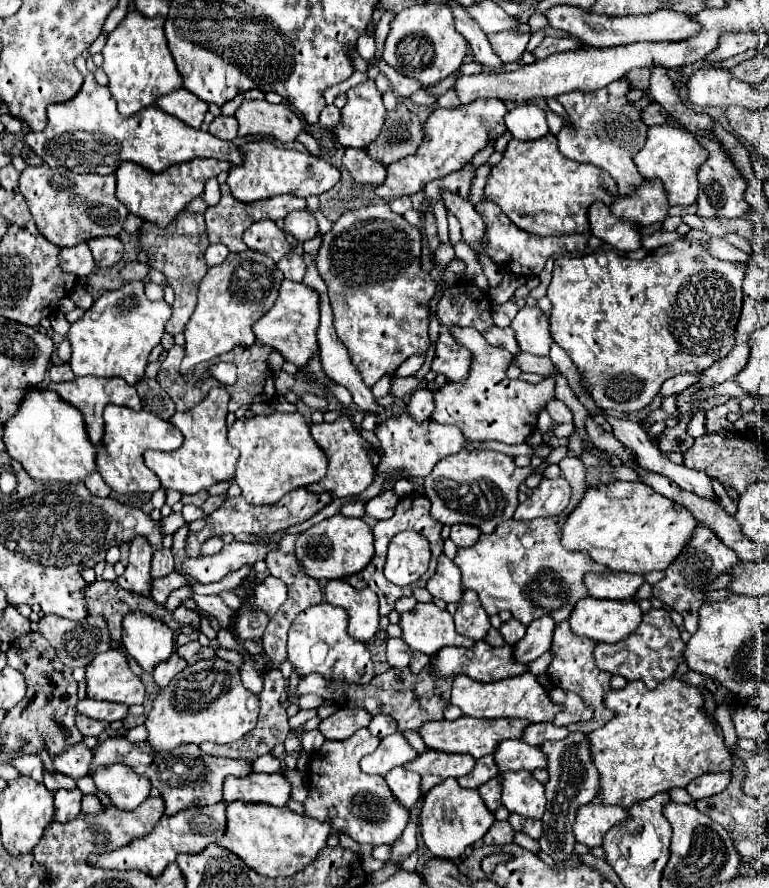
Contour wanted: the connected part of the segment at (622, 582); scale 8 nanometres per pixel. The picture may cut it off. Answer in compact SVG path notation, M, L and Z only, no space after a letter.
M623 572L623 574L587 574L585 586L591 596L607 600L635 600L639 586L645 582L643 576Z

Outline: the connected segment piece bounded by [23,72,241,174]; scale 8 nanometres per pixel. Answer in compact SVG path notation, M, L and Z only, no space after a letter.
M83 72L85 82L71 102L51 104L47 108L47 126L41 132L27 132L23 142L43 158L51 168L67 168L71 172L113 174L123 160L135 162L151 172L163 172L171 164L193 160L199 156L227 160L239 164L241 156L233 142L219 140L205 130L191 130L177 118L161 112L157 106L145 108L131 118L117 114L115 100L107 86L99 86L91 72Z

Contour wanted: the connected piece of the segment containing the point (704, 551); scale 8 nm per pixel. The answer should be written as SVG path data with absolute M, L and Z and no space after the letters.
M697 524L695 532L689 538L689 542L685 544L683 552L665 570L665 578L653 586L653 596L683 616L683 620L685 620L683 626L687 632L695 632L697 630L697 618L699 618L697 610L705 602L705 596L699 592L699 588L713 582L719 574L723 574L723 570L729 570L737 560L739 560L737 554L729 546L725 546L717 538L717 534L713 534L713 530L709 526Z

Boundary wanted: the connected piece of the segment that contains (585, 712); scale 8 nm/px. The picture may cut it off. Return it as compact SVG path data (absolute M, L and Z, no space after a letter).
M553 688L549 696L555 704L563 704L563 710L553 718L555 726L569 726L571 722L587 722L593 718L593 710L587 708L577 694L565 692L561 688Z

